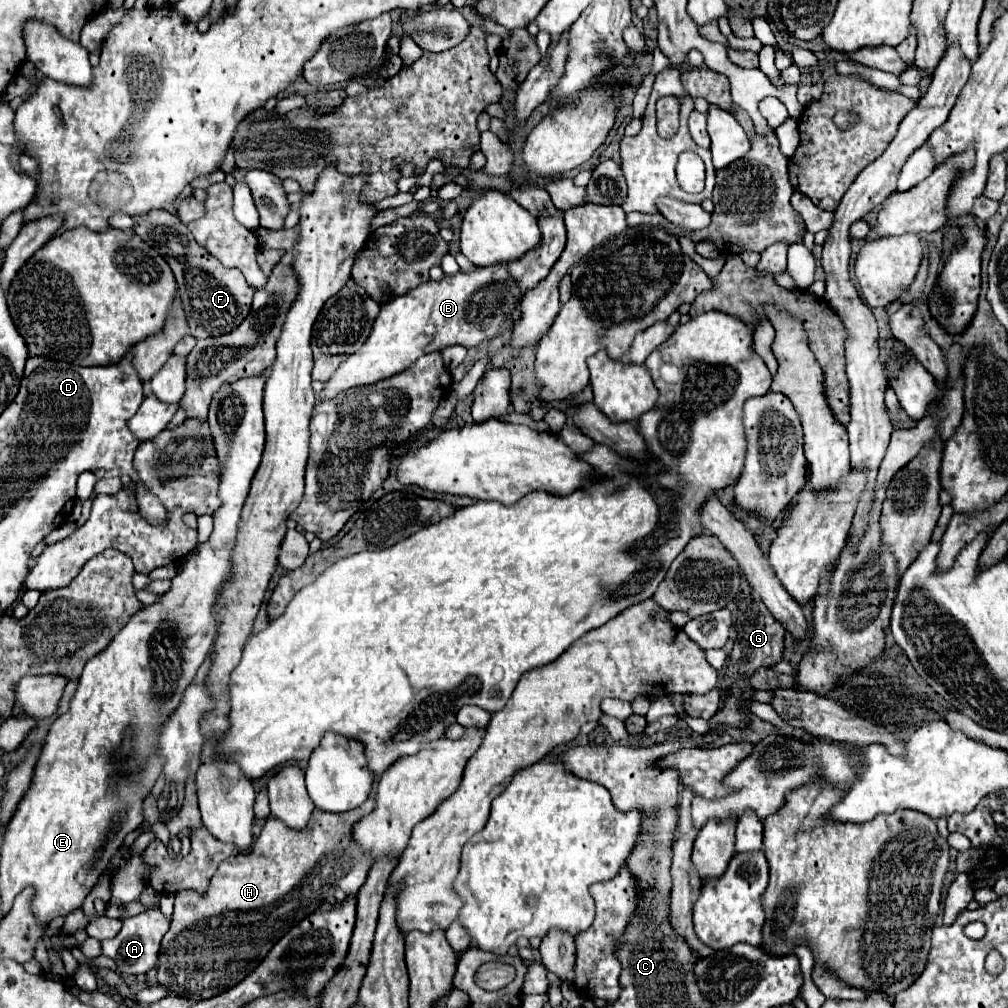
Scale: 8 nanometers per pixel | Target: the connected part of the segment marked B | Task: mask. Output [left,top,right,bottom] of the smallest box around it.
[317,268,519,402]

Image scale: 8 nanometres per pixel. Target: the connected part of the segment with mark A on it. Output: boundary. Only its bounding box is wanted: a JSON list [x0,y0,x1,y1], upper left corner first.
[101,886,169,974]

